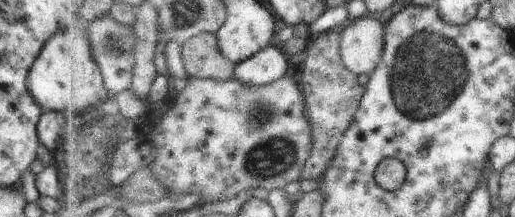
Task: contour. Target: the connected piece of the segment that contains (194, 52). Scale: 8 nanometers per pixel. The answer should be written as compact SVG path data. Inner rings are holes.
M202 33L183 44L190 78L216 78L228 81L235 77L237 65L230 61L220 47L216 33Z

